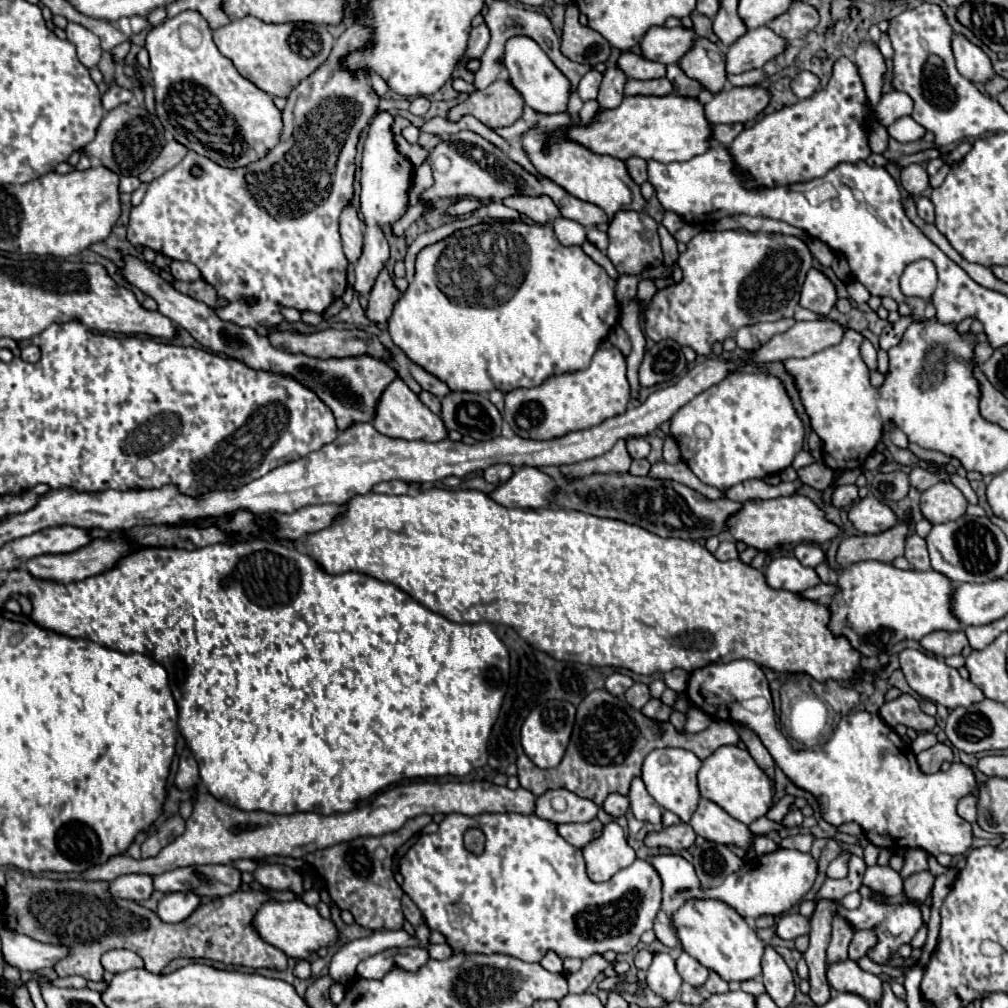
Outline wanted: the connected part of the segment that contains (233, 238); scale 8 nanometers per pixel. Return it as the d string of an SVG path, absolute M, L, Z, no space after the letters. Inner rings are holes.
M349 25L335 41L331 57L289 93L283 109L283 133L279 145L275 145L267 157L243 169L227 169L189 151L179 165L151 181L143 201L131 209L127 225L129 243L149 247L169 259L191 261L197 265L203 281L213 285L217 297L227 301L227 305L215 307L219 319L267 335L267 329L275 329L283 321L281 307L293 307L301 313L323 313L345 293L347 257L339 237L339 213L353 201L357 143L361 131L377 113L379 97L369 83L371 73L351 77L351 73L343 73L339 57L343 57L347 49L359 49L363 41L367 41L367 29ZM195 163L203 167L201 177L189 173Z

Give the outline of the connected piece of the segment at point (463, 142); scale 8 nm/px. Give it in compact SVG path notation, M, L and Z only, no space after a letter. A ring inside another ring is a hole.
M459 131L457 135L451 135L449 141L443 141L441 145L437 145L431 151L431 161L429 163L431 163L431 169L433 169L435 185L421 193L421 199L427 201L427 203L435 203L437 199L451 197L451 195L473 195L473 197L479 197L479 199L497 201L497 199L511 197L515 193L527 193L529 197L541 197L541 195L551 197L555 201L555 205L559 207L563 217L567 217L571 221L577 221L583 227L597 225L597 213L605 213L597 205L569 195L563 187L559 187L551 179L535 177L533 173L525 171L519 163L511 161L499 147L491 145L489 141L475 135L473 131ZM467 147L481 149L483 155L475 159L471 153L467 153Z

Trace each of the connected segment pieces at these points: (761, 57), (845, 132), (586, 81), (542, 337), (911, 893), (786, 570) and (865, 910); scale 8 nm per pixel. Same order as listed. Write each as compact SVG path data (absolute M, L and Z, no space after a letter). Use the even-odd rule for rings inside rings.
M769 27L751 29L727 49L727 73L761 69L767 61L771 61L771 57L779 57L779 53L783 53L783 45L787 45L787 41Z
M841 57L833 65L833 77L831 77L827 89L821 89L811 99L803 99L793 107L785 107L777 113L765 115L761 121L747 127L729 145L731 157L735 157L735 165L739 165L739 169L743 169L743 173L751 173L751 177L755 177L755 185L805 183L805 181L823 177L827 171L831 171L841 161L857 163L871 155L869 145L867 145L869 129L863 125L865 113L867 113L867 99L865 99L865 91L863 91L863 83L859 79L857 67L847 57Z
M591 69L591 71L581 79L581 83L579 83L579 87L577 87L579 97L581 97L583 101L595 99L597 93L599 93L599 81L601 81L601 79L603 79L601 73L595 71L595 69Z
M493 221L493 223L479 223L469 229L455 231L451 237L425 247L417 255L415 263L415 279L409 283L407 291L401 295L401 299L395 303L393 315L389 317L387 331L397 347L405 351L405 355L435 375L437 379L445 381L451 391L471 391L471 393L487 393L487 391L501 391L509 393L519 387L537 387L547 379L549 375L559 375L559 373L569 373L569 371L579 371L587 369L591 363L593 353L597 351L599 343L609 335L609 331L617 325L619 321L619 305L613 295L615 279L607 275L607 271L597 265L593 259L589 259L581 247L565 247L555 239L555 233L549 225L527 225L527 223L513 223L513 221Z
M923 871L923 873L911 875L909 879L905 879L903 891L911 903L925 903L925 899L929 897L929 891L933 887L933 881L935 881L935 877L929 875L929 871Z
M795 557L773 559L765 569L765 577L773 589L787 589L793 593L801 593L821 583L815 569L801 565Z
M861 887L859 893L863 895L861 905L855 911L847 911L845 907L839 907L839 915L843 915L855 929L877 929L879 935L879 943L875 949L869 951L869 959L873 959L875 963L885 963L889 961L889 955L893 951L897 951L901 945L911 943L911 939L915 937L915 933L919 931L919 927L923 925L921 921L921 911L917 905L911 903L885 903L885 901L873 901L873 891L867 887Z

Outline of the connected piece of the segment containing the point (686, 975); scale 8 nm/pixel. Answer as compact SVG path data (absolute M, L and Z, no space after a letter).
M687 953L679 955L679 959L677 959L677 971L683 977L683 981L689 983L695 989L703 987L705 981L707 981L707 975L709 975L709 971L695 957L691 957Z

